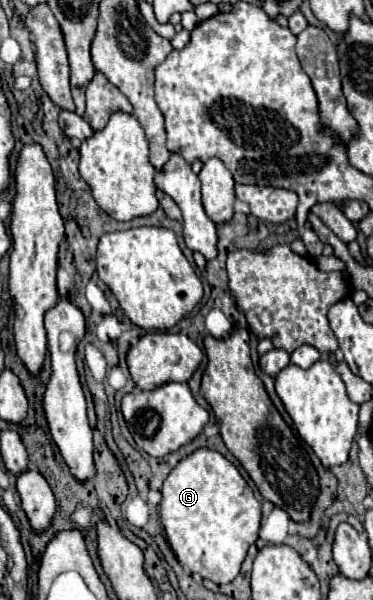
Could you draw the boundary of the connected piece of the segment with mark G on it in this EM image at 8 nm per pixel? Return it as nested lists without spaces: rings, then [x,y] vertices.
[[[197,449],[189,457],[181,459],[179,465],[169,473],[169,477],[161,487],[161,495],[163,495],[159,503],[161,523],[167,531],[171,549],[175,551],[183,569],[199,573],[203,579],[209,579],[213,583],[231,583],[241,571],[241,563],[247,555],[249,545],[253,545],[259,537],[261,503],[255,499],[247,479],[221,453],[209,449]]]

